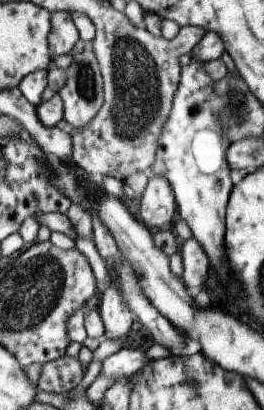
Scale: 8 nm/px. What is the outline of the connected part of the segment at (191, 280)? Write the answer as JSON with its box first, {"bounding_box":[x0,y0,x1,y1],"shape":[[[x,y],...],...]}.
{"bounding_box":[178,237,209,297],"shape":[[[193,237],[179,242],[178,253],[182,258],[182,273],[179,277],[193,297],[205,286],[208,278],[209,263],[206,254]]]}

